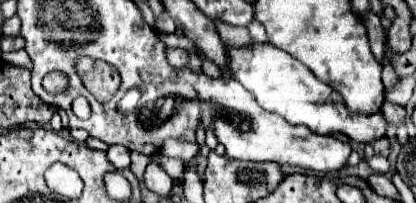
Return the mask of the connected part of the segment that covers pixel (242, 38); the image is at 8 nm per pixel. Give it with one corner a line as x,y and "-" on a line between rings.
215,21
215,27
221,35
221,39
229,45
245,45
251,41
249,37
249,31
245,27
233,27
233,25
223,25
223,21

